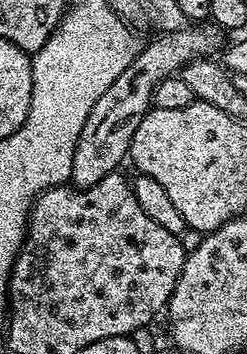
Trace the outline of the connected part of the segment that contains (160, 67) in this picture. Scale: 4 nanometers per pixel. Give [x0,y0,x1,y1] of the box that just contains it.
[69,22,224,188]

